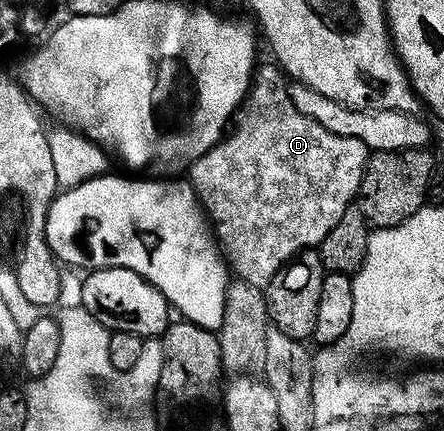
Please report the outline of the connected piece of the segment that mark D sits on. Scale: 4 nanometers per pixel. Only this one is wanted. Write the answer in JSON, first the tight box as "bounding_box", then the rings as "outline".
{"bounding_box":[189,65,369,288],"outline":[[[270,65],[258,71],[234,123],[235,131],[233,126],[209,152],[194,159],[189,175],[223,257],[240,279],[260,288],[299,251],[318,247],[332,228],[346,219],[347,205],[356,201],[369,157],[368,146],[361,139],[335,135],[307,117],[283,87],[280,67]]]}

